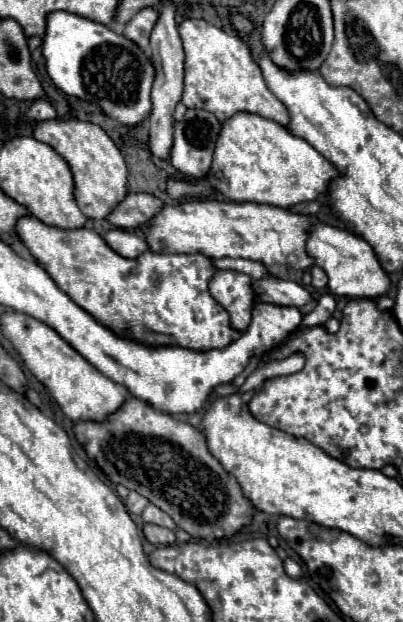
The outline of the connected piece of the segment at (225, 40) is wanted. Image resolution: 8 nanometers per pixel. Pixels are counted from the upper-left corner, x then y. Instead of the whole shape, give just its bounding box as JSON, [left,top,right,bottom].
[178,19,288,125]

